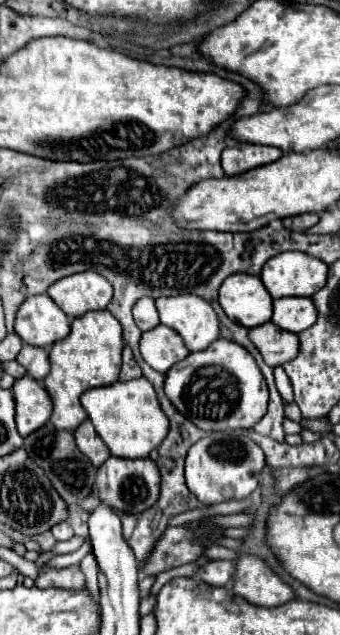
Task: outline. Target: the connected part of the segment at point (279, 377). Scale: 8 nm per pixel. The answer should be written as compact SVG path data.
M274 368L274 376L276 376L276 386L278 386L278 392L280 396L284 398L284 402L292 402L292 386L290 386L290 380L284 372L284 368Z

